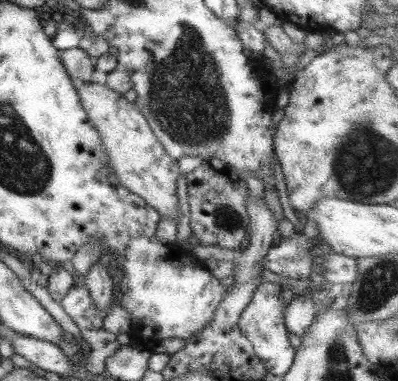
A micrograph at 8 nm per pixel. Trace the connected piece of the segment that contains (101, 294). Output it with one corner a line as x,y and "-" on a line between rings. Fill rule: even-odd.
98,260
84,276
82,284
88,290
93,306
105,310
107,315
113,304
113,282
111,276
107,275
106,268
98,264

